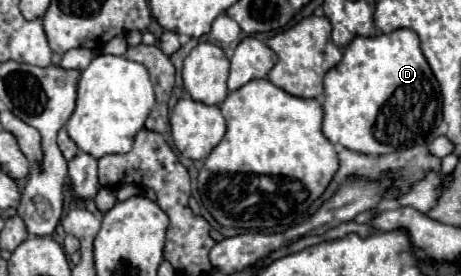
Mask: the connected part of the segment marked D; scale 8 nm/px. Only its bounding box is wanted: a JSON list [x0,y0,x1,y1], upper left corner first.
[323,28,441,156]

